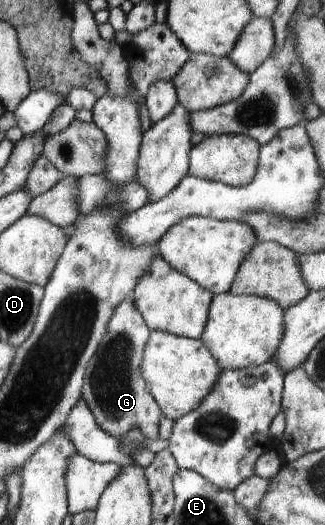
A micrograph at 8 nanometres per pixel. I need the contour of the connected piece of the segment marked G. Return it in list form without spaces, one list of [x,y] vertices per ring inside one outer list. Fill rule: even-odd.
[[[134,298],[123,300],[115,308],[107,332],[101,338],[99,348],[95,350],[95,355],[89,360],[85,370],[83,400],[87,400],[87,405],[93,412],[99,428],[109,432],[113,438],[117,438],[117,441],[119,438],[126,439],[131,428],[143,430],[146,438],[159,439],[159,420],[163,412],[155,402],[155,398],[147,392],[147,384],[141,374],[143,352],[149,336],[151,330],[143,320],[141,312],[137,310]]]

